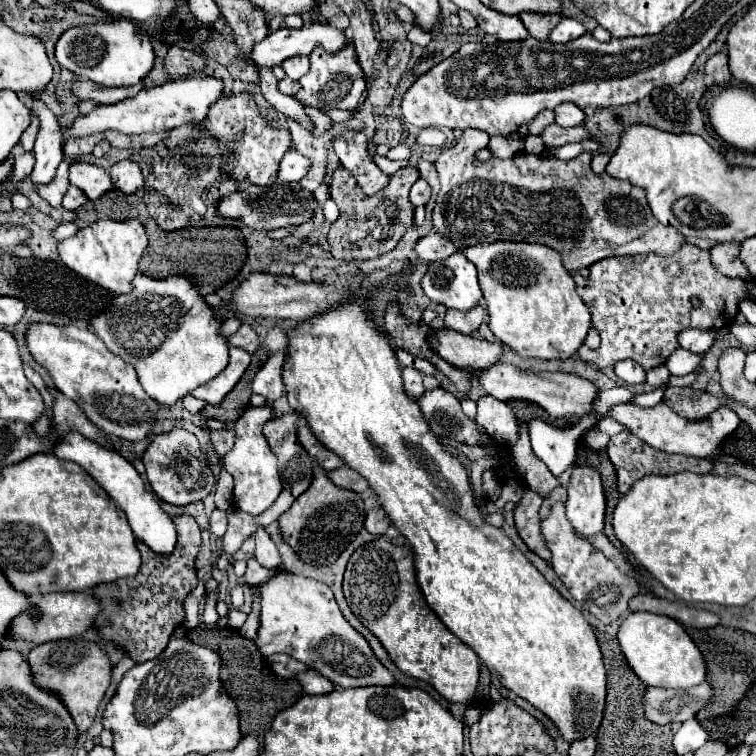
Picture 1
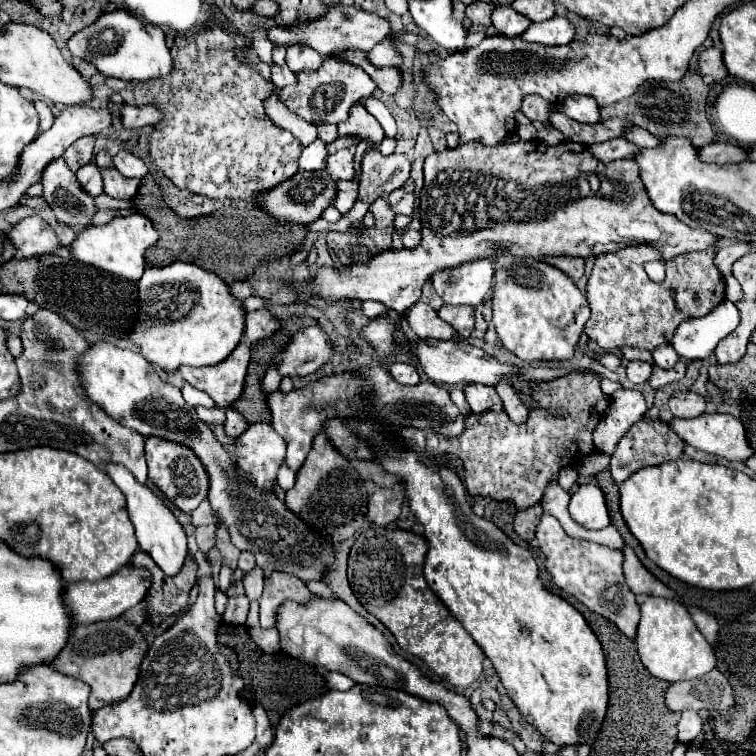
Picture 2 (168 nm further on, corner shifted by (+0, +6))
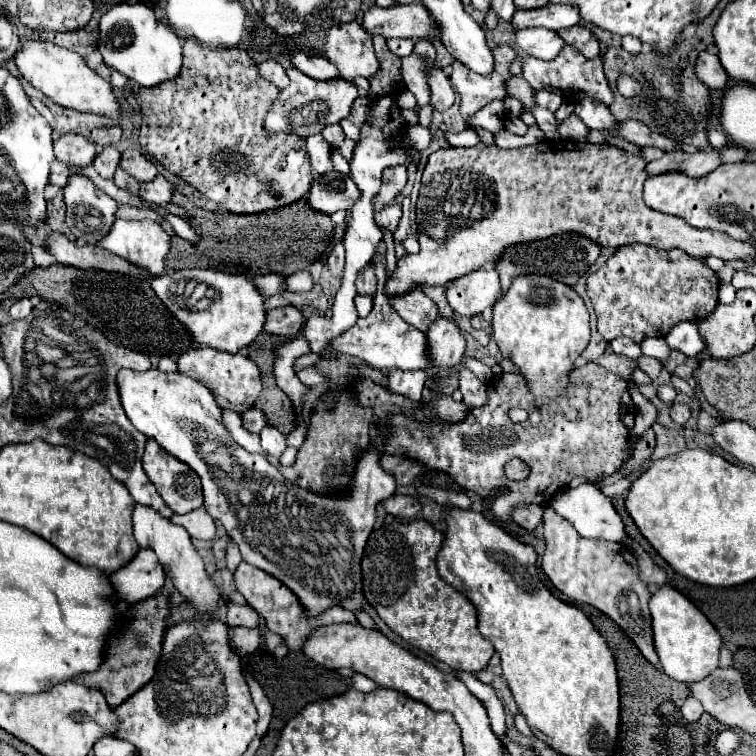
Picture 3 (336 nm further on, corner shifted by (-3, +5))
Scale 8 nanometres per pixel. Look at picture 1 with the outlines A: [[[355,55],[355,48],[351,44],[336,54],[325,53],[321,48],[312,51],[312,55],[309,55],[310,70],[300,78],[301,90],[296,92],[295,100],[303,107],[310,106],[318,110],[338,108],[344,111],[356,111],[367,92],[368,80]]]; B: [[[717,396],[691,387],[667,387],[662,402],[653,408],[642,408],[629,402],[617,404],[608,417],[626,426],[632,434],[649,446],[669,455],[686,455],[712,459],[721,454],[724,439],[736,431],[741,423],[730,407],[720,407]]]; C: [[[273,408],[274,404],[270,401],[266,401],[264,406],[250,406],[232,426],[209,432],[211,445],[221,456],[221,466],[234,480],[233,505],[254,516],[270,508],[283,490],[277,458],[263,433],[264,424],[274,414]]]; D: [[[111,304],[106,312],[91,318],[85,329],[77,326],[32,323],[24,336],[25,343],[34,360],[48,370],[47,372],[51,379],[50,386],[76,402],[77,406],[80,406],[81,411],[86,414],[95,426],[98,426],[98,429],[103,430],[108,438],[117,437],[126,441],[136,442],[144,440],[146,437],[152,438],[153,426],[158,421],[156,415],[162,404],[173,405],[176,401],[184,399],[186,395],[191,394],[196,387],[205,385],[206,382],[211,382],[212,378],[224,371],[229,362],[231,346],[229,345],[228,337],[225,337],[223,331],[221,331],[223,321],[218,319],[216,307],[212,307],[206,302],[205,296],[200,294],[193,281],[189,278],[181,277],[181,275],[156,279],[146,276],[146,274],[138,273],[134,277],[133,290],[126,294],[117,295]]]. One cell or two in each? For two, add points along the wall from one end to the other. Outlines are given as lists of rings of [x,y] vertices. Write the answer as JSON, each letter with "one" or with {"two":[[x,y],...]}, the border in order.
{"A":"one","B":{"two":[[662,401],[680,415],[693,420],[702,419],[719,407]]},"C":{"two":[[232,426],[235,434],[233,445],[221,457]]},"D":{"two":[[86,327],[133,368],[141,387],[160,405]]}}

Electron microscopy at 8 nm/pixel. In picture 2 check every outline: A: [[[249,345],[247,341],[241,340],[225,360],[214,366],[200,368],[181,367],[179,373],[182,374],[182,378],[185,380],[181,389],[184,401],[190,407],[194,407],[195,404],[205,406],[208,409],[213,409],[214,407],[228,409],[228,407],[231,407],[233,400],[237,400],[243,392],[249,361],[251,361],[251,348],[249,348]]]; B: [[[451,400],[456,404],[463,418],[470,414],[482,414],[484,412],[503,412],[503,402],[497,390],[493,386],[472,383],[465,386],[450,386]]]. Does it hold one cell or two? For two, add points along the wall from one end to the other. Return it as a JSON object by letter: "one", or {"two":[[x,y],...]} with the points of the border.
{"A":{"two":[[185,381],[203,391],[217,406]]},"B":{"two":[[463,386],[465,400],[473,413]]}}

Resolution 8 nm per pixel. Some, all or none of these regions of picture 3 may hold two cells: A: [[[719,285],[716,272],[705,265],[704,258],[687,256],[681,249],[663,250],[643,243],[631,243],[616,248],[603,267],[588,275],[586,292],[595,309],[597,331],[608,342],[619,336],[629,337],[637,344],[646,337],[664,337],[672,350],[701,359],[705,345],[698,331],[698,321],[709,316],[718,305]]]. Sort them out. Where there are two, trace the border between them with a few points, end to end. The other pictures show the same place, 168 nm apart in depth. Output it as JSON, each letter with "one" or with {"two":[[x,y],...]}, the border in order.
{"A":{"two":[[697,322],[679,321],[664,335],[664,338]]}}

